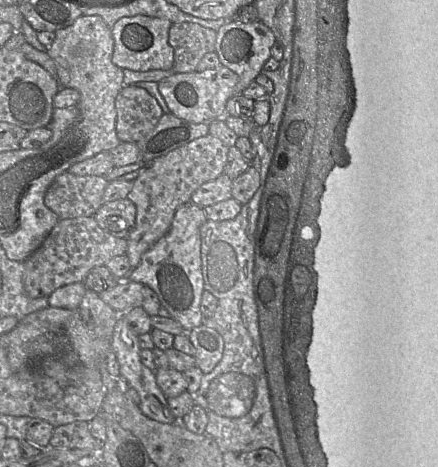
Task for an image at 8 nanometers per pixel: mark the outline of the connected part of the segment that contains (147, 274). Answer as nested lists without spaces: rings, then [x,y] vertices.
[[[192,201],[180,206],[168,232],[142,255],[139,265],[128,275],[128,280],[149,286],[156,293],[160,305],[171,318],[181,324],[185,332],[203,323],[200,311],[204,291],[200,227],[207,220],[203,208]]]

